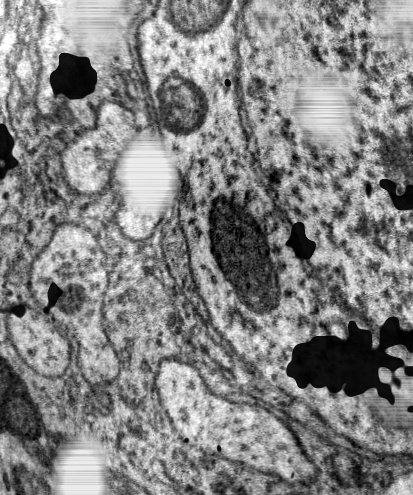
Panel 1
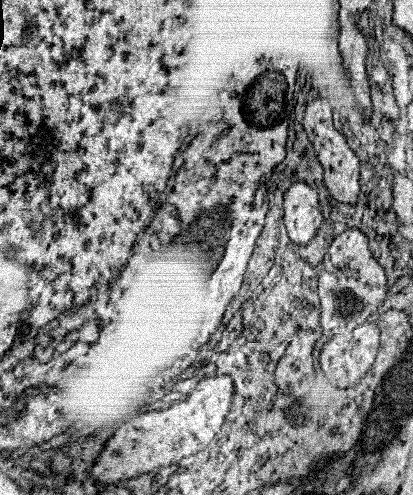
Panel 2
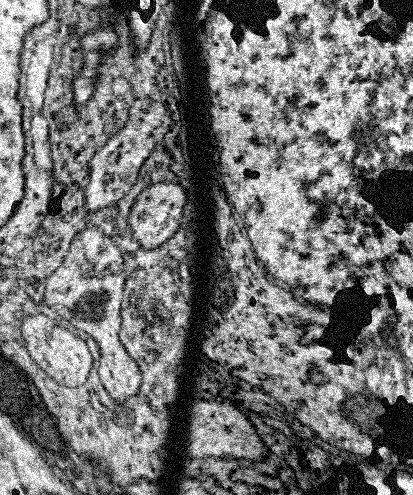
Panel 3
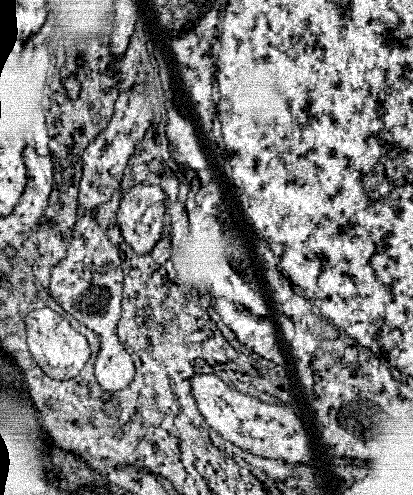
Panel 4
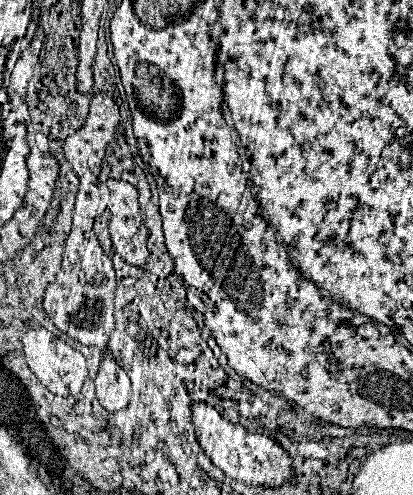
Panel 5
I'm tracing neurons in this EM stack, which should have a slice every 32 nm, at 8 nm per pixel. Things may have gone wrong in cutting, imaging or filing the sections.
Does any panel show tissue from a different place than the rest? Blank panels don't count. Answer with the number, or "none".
none

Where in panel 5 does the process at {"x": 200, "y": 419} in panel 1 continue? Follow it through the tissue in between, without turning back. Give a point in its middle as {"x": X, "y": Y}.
{"x": 254, "y": 458}

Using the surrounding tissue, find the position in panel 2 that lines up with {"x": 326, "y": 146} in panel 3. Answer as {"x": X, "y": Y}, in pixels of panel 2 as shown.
{"x": 79, "y": 152}

